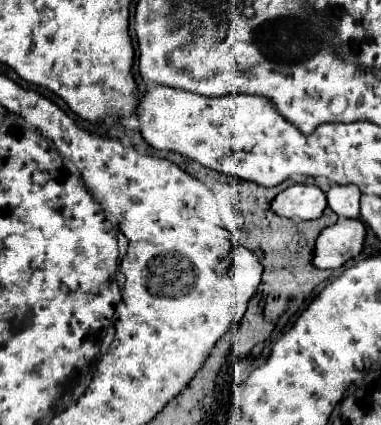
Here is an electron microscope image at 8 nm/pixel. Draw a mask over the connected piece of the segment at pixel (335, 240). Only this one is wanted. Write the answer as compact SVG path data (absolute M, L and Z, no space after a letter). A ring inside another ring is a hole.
M341 218L337 224L327 226L313 250L313 266L321 270L335 270L343 266L347 260L355 258L365 240L365 228L359 220Z

